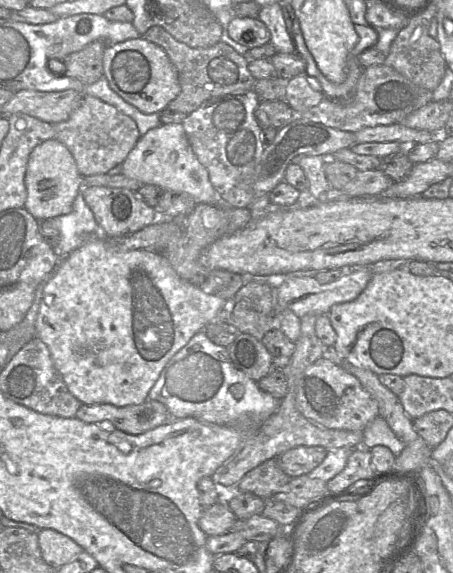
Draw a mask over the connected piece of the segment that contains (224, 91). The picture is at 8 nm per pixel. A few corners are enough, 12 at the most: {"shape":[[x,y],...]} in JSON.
{"shape":[[161,26],[141,37],[178,72],[167,109],[189,115],[212,97],[242,94],[257,80],[223,41],[192,48]]}

